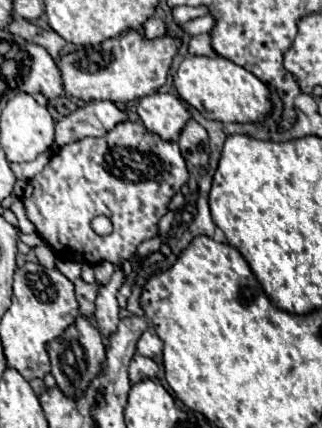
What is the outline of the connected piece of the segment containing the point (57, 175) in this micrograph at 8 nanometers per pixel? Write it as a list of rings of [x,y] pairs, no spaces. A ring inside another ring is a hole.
[[[126,120],[116,124],[102,138],[84,138],[54,152],[44,170],[26,184],[22,194],[22,204],[28,220],[36,226],[38,234],[48,242],[48,246],[56,250],[54,254],[58,258],[74,262],[90,262],[90,264],[108,260],[114,266],[118,266],[118,262],[128,260],[136,252],[140,242],[158,236],[158,220],[168,212],[166,206],[170,196],[178,194],[184,182],[188,182],[188,170],[180,154],[178,142],[162,140],[158,134],[152,134],[142,124]],[[94,216],[108,216],[114,226],[112,234],[98,236],[92,230]]]

